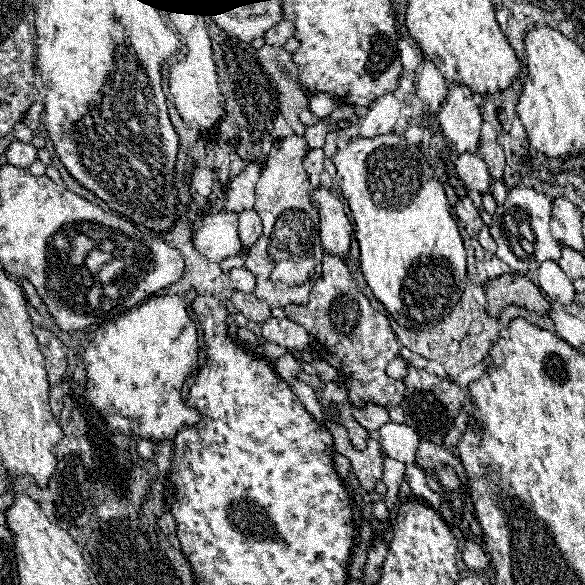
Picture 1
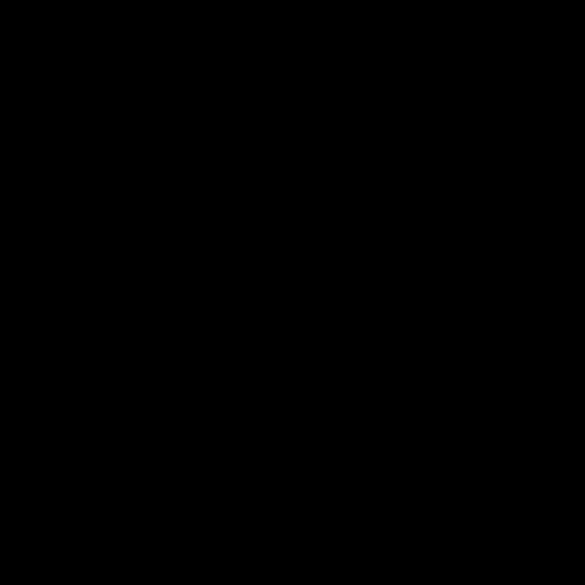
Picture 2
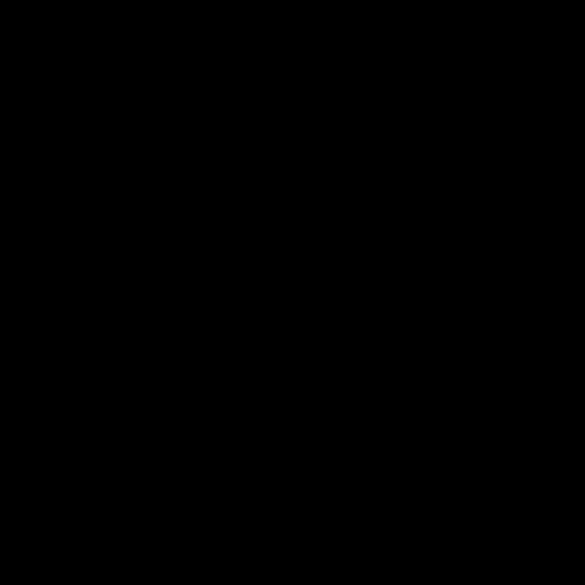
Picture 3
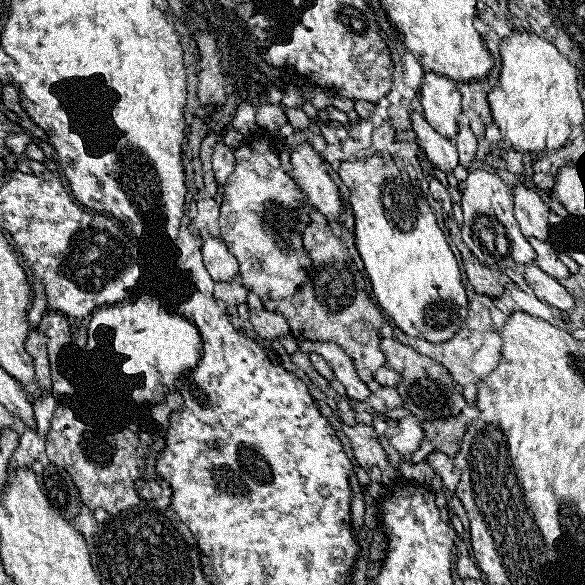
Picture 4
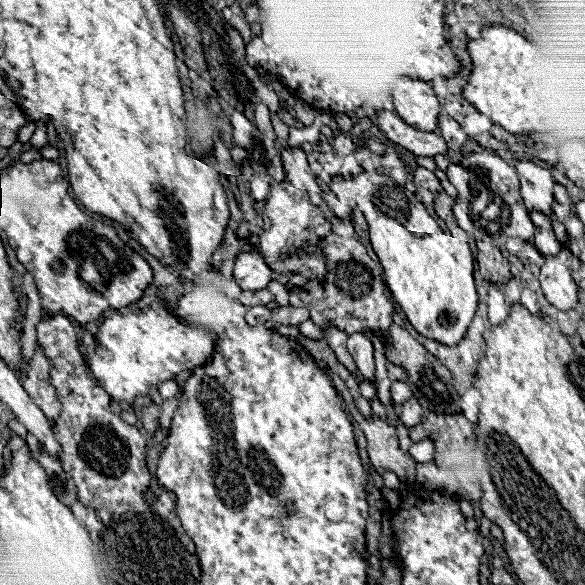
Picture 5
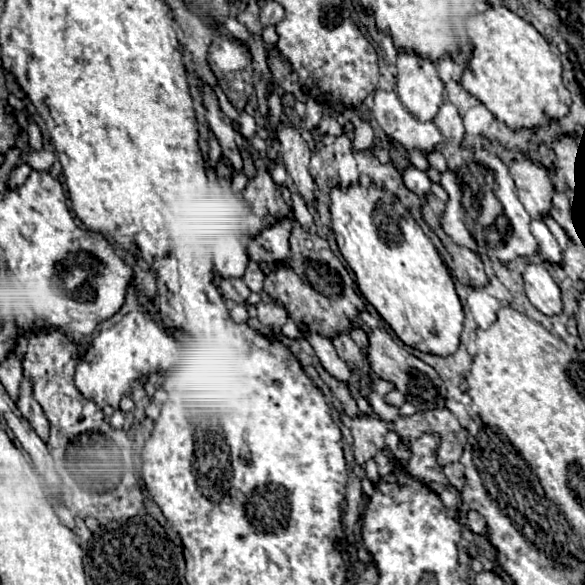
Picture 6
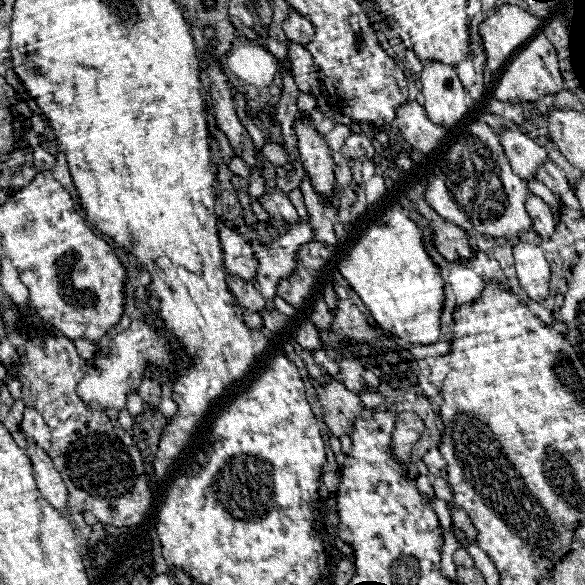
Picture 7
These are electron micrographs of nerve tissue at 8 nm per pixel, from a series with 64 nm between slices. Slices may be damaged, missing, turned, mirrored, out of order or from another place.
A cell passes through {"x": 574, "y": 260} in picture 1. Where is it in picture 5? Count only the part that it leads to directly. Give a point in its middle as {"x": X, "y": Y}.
{"x": 545, "y": 240}

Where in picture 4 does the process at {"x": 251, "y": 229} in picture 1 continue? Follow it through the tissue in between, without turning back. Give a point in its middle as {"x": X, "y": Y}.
{"x": 223, "y": 157}

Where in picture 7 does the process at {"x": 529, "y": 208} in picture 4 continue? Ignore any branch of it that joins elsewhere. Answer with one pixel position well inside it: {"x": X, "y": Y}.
{"x": 525, "y": 155}

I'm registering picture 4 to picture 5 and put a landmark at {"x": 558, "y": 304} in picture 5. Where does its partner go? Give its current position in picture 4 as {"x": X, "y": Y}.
{"x": 550, "y": 303}

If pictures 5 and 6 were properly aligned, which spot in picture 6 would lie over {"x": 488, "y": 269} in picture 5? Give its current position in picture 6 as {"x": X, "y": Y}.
{"x": 472, "y": 279}

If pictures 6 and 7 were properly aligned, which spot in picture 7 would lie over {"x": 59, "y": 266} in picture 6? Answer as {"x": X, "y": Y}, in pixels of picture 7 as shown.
{"x": 63, "y": 265}

